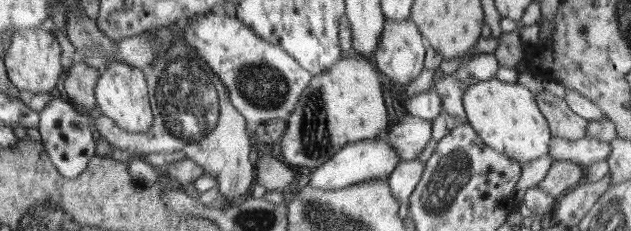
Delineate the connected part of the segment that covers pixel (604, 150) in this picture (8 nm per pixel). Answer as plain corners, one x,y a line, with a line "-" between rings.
552,136
550,141
550,158
553,161
570,161
578,165
589,165
600,160
608,160
612,151
610,142
600,141
586,136
578,139
566,139

